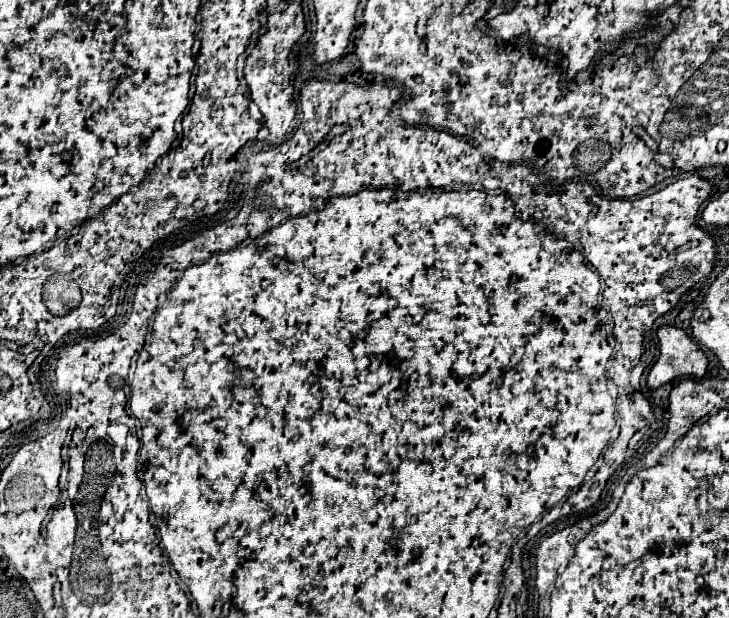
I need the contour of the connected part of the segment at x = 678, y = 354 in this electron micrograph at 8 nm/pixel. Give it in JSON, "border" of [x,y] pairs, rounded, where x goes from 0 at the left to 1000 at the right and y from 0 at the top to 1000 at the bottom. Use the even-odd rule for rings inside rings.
{"border":[[[905,528],[903,553],[905,576],[886,612],[889,628],[905,628],[925,612],[963,612],[968,605],[971,579],[938,534]]]}

